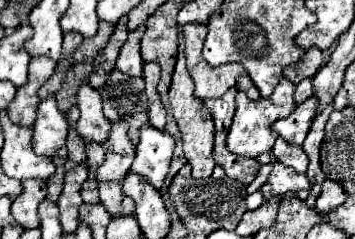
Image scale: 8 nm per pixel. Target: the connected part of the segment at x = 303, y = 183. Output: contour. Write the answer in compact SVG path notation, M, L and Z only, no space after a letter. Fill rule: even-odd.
M279 161L271 163L273 169L269 173L269 179L265 185L261 185L261 193L263 199L271 199L277 195L283 195L287 191L301 191L301 189L309 189L309 179L303 173L295 173L291 167L285 167Z

